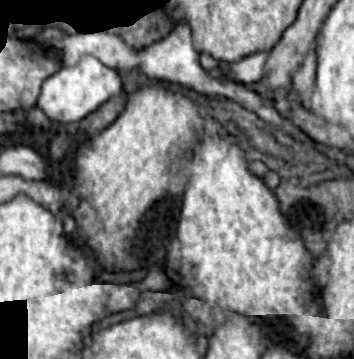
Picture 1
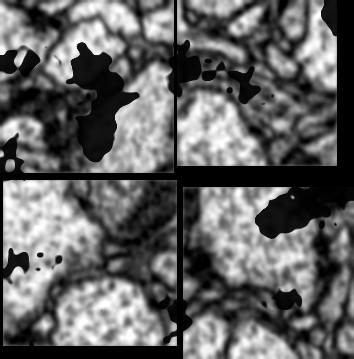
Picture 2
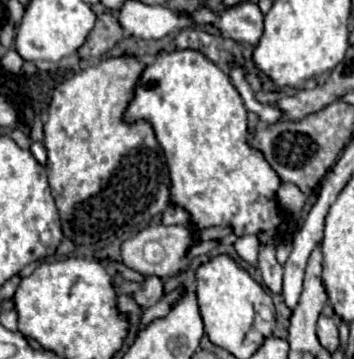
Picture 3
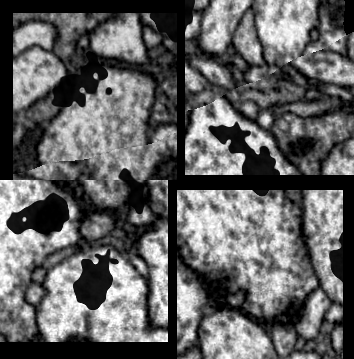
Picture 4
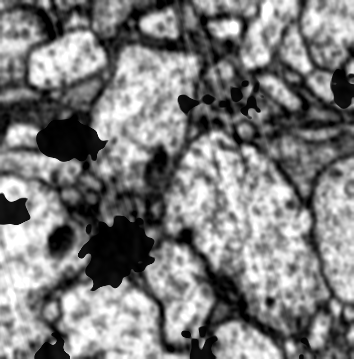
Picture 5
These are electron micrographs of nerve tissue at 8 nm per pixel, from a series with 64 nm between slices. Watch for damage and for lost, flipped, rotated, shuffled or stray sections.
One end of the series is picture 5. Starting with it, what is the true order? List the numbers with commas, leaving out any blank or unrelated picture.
5, 4, 1, 2, 3

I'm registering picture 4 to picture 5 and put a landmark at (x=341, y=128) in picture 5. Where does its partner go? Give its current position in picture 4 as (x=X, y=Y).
(x=343, y=105)

